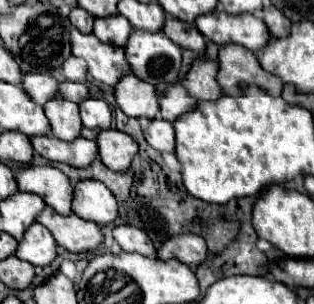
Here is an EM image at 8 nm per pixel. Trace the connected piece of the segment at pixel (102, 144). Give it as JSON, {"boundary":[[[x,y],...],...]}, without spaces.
{"boundary":[[[107,129],[97,139],[99,157],[111,171],[127,171],[139,153],[139,145],[119,129]]]}

